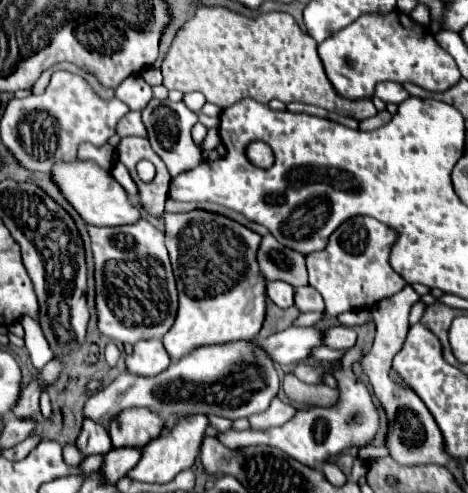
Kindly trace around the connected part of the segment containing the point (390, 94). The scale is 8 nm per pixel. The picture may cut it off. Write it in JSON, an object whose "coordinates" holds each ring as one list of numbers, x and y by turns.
{"coordinates":[[382,82,376,86,376,96,380,100,384,100,386,104,392,102,392,104,402,104,410,94,396,82]]}

